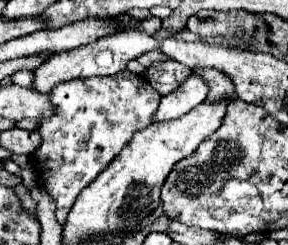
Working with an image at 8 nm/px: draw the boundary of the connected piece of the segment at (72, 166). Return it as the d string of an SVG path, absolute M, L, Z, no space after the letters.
M122 70L112 76L98 76L86 80L70 80L54 86L50 92L54 114L40 120L36 132L42 144L34 150L30 162L38 176L38 184L56 202L56 218L66 224L66 216L80 194L132 140L138 130L152 124L152 116L158 110L160 94L152 84L130 70Z

